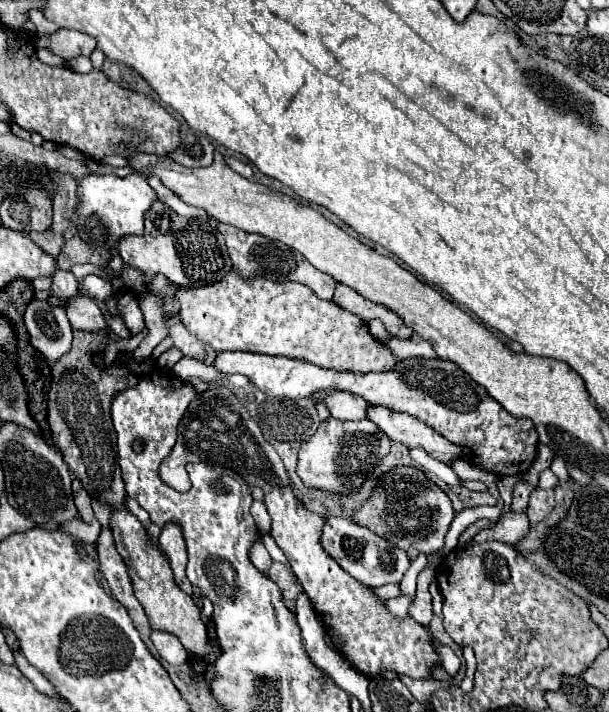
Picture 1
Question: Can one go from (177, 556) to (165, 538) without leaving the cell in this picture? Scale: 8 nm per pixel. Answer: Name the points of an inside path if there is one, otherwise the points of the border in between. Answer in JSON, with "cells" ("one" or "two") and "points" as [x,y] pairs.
{"cells":"one","points":[[172,543]]}

